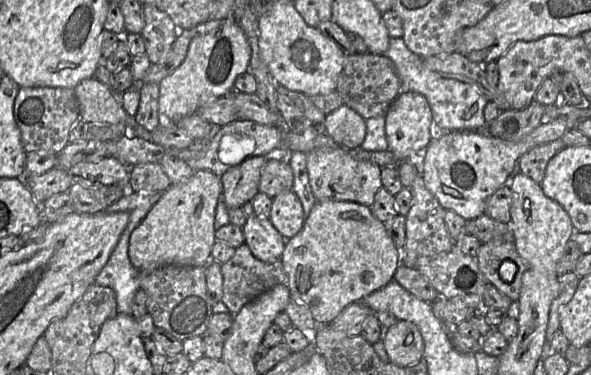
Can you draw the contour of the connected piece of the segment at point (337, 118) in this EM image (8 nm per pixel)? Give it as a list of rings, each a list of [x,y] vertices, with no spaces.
[[[342,105],[326,115],[326,132],[341,147],[361,147],[366,136],[366,123],[356,111]]]

